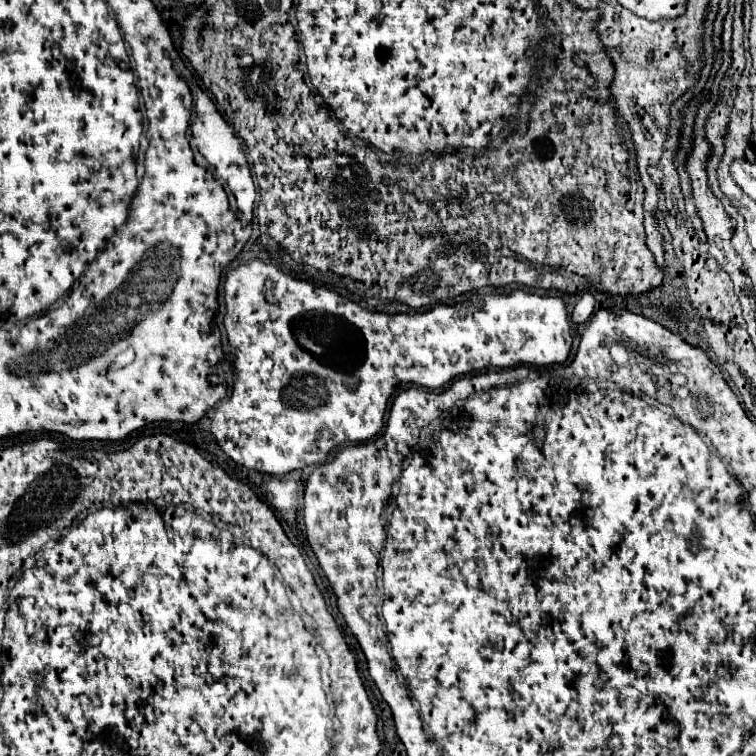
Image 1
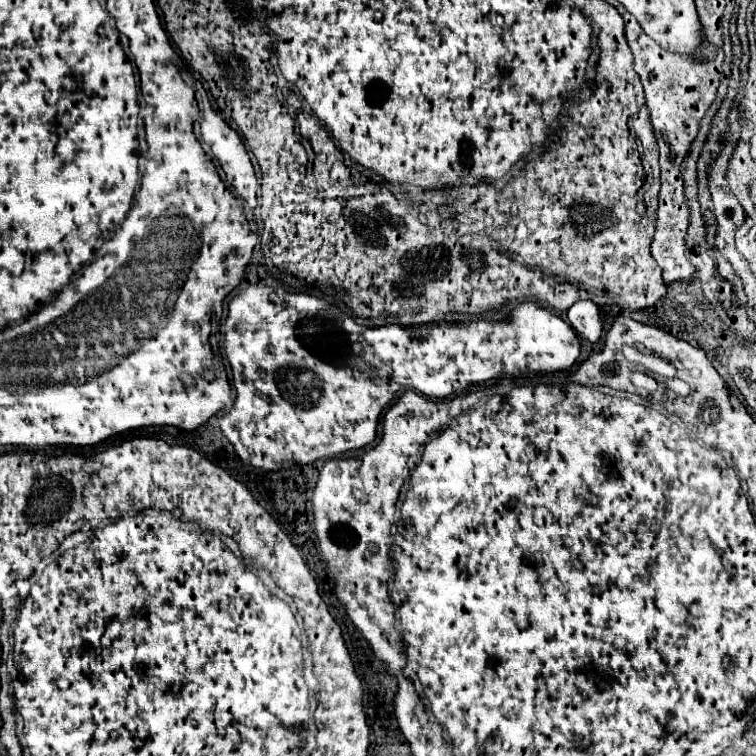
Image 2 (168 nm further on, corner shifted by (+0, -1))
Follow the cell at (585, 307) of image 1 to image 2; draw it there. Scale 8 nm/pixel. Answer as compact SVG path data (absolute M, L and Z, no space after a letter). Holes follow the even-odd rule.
M577 301L567 311L569 323L575 333L589 343L597 343L603 333L603 321L599 317L599 307L593 301Z

